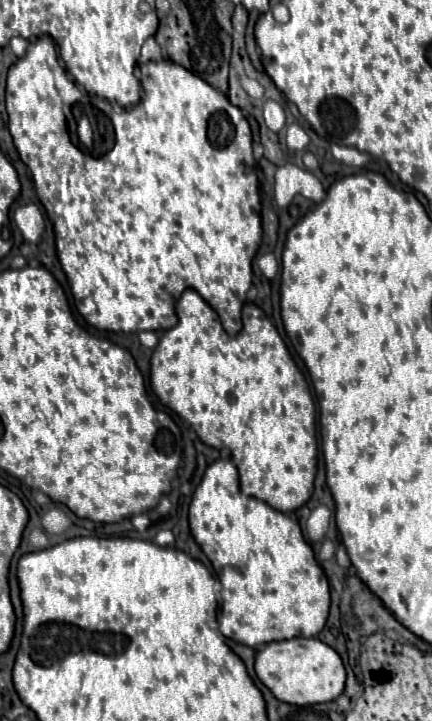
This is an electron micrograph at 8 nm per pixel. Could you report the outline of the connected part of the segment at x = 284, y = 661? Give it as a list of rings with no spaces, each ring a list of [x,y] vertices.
[[[295,637],[287,641],[267,643],[263,649],[259,649],[255,657],[255,671],[257,677],[273,691],[279,701],[299,705],[325,703],[337,699],[343,693],[347,679],[347,671],[339,653],[327,643],[313,637]]]

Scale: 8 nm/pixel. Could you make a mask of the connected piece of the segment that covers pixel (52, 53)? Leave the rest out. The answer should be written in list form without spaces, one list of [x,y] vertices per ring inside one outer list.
[[[49,35],[37,37],[31,41],[27,53],[9,67],[6,80],[5,104],[7,115],[9,115],[9,131],[13,137],[13,143],[23,159],[23,163],[29,167],[33,175],[33,183],[37,189],[37,197],[43,203],[47,217],[53,223],[55,229],[55,243],[57,243],[57,255],[61,261],[63,271],[67,273],[67,279],[71,283],[73,299],[77,311],[85,317],[85,321],[97,329],[105,331],[123,331],[123,333],[137,333],[137,331],[167,331],[175,325],[175,303],[181,297],[185,289],[195,289],[199,295],[219,313],[223,327],[229,335],[237,335],[243,327],[241,321],[241,293],[239,291],[249,291],[251,281],[253,281],[253,259],[259,251],[261,245],[261,195],[259,195],[259,179],[257,179],[257,163],[253,159],[251,151],[251,127],[241,113],[237,105],[233,105],[227,95],[187,71],[185,67],[175,65],[169,59],[163,61],[147,61],[139,67],[139,81],[145,91],[145,99],[139,101],[135,107],[109,115],[109,107],[97,107],[99,121],[91,125],[93,129],[93,143],[83,145],[79,141],[79,135],[67,125],[72,116],[72,107],[76,102],[84,98],[85,92],[78,88],[66,70],[59,65],[58,54],[56,53],[53,39]]]

